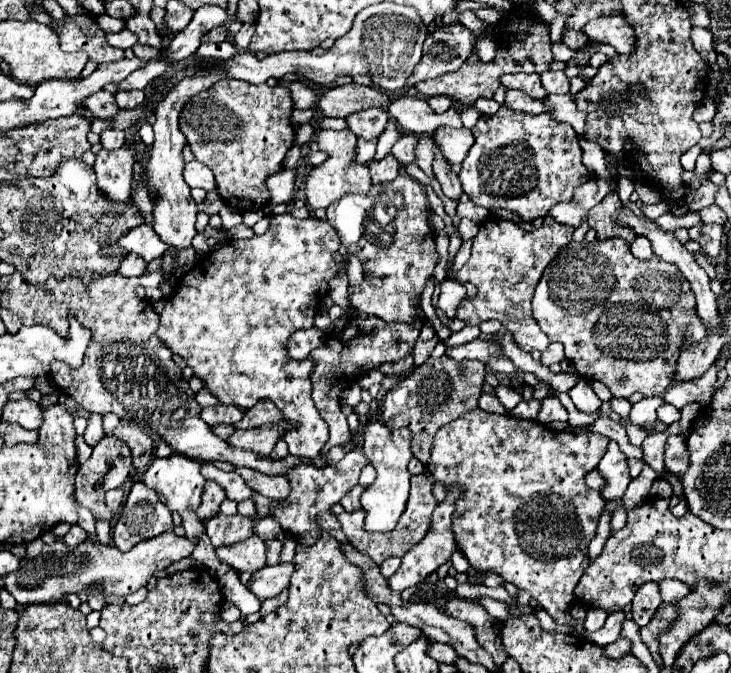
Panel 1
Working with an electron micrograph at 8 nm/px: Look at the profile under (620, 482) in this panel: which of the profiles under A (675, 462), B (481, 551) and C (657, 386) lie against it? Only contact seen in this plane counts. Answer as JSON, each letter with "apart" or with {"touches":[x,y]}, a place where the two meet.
{"A":"apart","B":{"touches":[603,454]},"C":"apart"}

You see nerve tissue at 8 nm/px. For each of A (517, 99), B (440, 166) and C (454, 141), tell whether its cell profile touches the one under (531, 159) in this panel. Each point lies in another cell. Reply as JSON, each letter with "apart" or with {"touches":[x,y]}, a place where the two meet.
{"A":{"touches":[522,111]},"B":{"touches":[460,183]},"C":{"touches":[470,147]}}

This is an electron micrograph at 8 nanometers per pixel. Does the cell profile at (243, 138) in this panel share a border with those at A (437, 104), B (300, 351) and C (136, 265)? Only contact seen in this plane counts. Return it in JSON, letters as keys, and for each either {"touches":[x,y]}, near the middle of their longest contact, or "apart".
{"A":"apart","B":"apart","C":"apart"}

